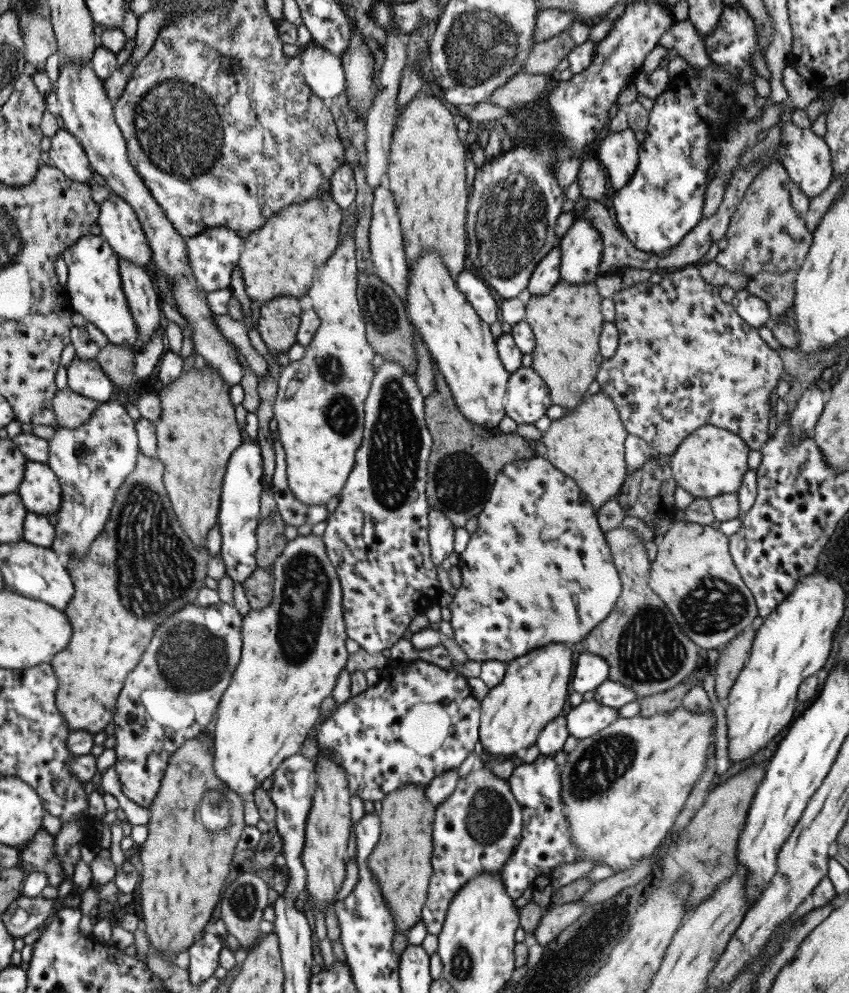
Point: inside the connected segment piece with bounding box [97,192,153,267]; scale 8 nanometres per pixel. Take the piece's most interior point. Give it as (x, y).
(121, 229)

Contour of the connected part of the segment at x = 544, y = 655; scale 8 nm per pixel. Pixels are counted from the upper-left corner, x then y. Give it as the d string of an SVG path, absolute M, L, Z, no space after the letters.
M552 643L531 651L508 663L500 684L489 689L481 700L479 740L484 749L496 756L515 758L520 748L528 749L535 744L540 731L562 714L566 706L572 674L570 646Z

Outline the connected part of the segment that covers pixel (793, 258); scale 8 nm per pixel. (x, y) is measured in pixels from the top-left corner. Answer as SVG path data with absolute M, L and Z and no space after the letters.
M772 162L761 168L730 219L725 235L728 245L715 256L715 267L722 266L730 272L746 274L749 278L753 278L759 272L780 274L787 270L797 271L802 266L810 250L813 236L812 232L808 231L806 227L804 216L799 215L798 211L792 206L790 184L788 171L780 162Z

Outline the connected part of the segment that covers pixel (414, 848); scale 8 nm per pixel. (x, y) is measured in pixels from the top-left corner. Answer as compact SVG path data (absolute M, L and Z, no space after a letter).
M408 783L389 792L382 800L381 833L367 863L376 877L380 892L395 922L395 932L405 933L421 919L432 876L432 833L435 821L434 804L428 802L425 787Z

